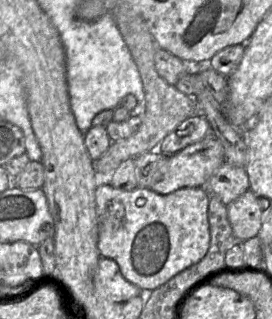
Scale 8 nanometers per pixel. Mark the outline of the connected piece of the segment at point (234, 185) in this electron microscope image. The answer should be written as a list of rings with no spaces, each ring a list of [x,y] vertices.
[[[224,162],[209,178],[205,189],[228,205],[250,189],[247,171],[245,167]]]

